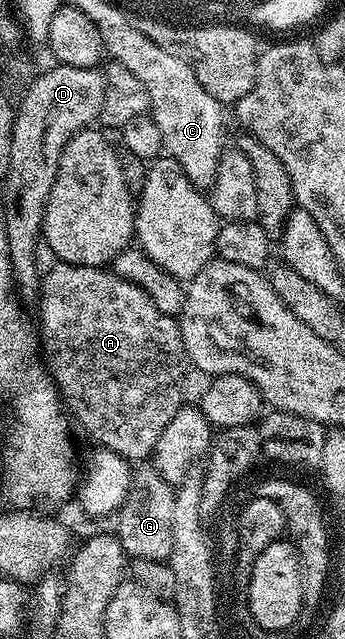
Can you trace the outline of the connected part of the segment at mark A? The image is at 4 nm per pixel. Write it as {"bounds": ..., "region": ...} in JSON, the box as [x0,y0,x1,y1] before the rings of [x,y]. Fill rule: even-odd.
{"bounds":[37,261,185,463],"region":[[[59,261],[50,271],[42,274],[37,298],[38,305],[37,325],[41,330],[41,357],[46,364],[47,372],[51,374],[52,381],[55,382],[66,412],[74,420],[75,417],[79,420],[80,427],[95,440],[96,446],[121,455],[128,463],[139,463],[135,461],[141,460],[142,457],[150,458],[155,452],[157,439],[161,439],[161,431],[169,427],[169,419],[173,419],[173,415],[177,415],[177,411],[185,403],[185,397],[183,397],[185,354],[178,320],[174,317],[166,317],[157,307],[157,303],[149,299],[145,290],[137,287],[137,283],[129,283],[129,279],[121,279],[110,268],[98,265],[70,265],[64,261]]]}

